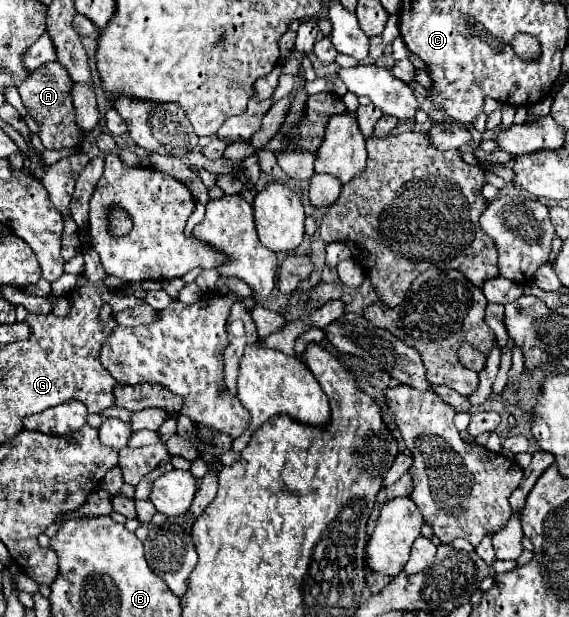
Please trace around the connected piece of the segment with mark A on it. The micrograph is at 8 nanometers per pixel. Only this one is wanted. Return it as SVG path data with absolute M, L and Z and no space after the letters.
M58 61L46 63L46 67L38 67L30 75L30 79L26 79L26 83L18 85L22 103L28 109L28 115L38 123L38 129L40 129L38 135L46 149L68 147L68 133L74 123L74 107L70 99L70 89L72 89L72 79Z

